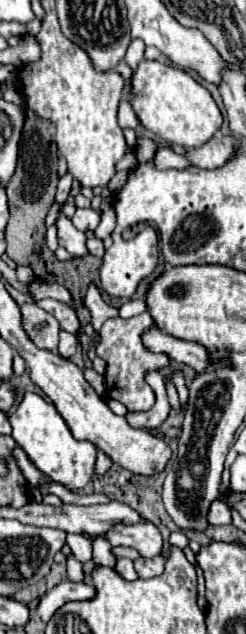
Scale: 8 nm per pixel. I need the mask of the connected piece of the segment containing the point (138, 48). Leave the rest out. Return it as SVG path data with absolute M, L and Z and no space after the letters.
M134 38L134 40L130 42L130 46L128 46L128 50L126 50L124 60L126 60L126 64L128 64L130 68L136 68L142 58L144 58L144 44L142 44L142 40Z

